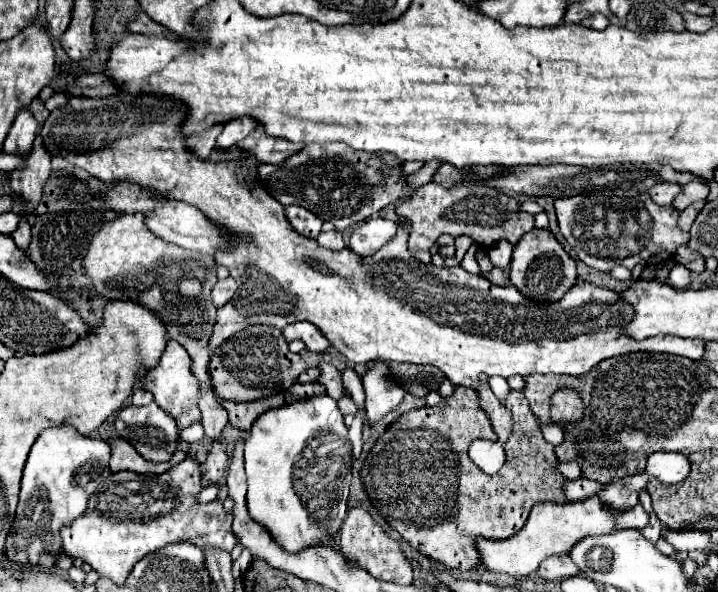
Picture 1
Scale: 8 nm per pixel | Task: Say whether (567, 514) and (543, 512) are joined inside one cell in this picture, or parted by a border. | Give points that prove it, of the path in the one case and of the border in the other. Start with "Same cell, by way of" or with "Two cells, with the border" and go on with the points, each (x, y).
Same cell, by way of (554, 525)

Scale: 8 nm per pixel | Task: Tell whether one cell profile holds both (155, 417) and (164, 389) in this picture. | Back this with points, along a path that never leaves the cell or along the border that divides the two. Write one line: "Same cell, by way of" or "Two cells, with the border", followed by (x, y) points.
Two cells, with the border (153, 402), (156, 402), (162, 409), (164, 409), (164, 411), (166, 411), (166, 413), (171, 414), (171, 416), (176, 420), (178, 429), (180, 430)

